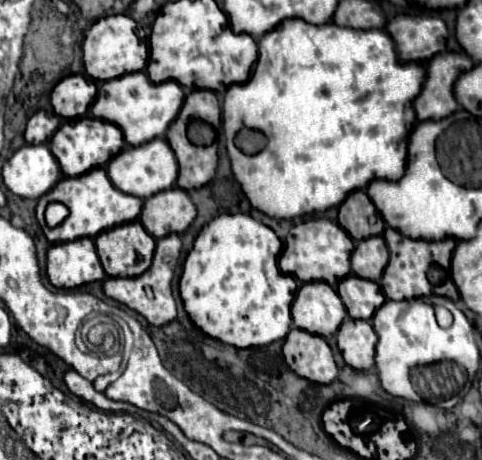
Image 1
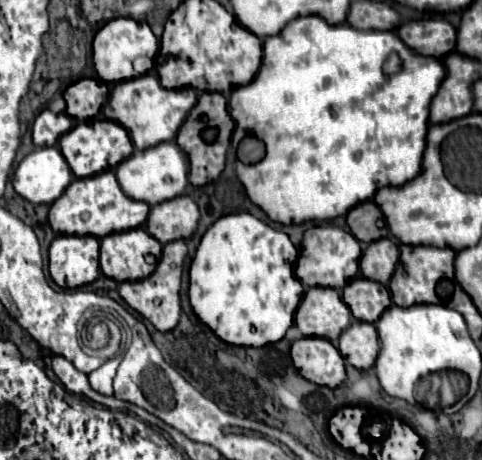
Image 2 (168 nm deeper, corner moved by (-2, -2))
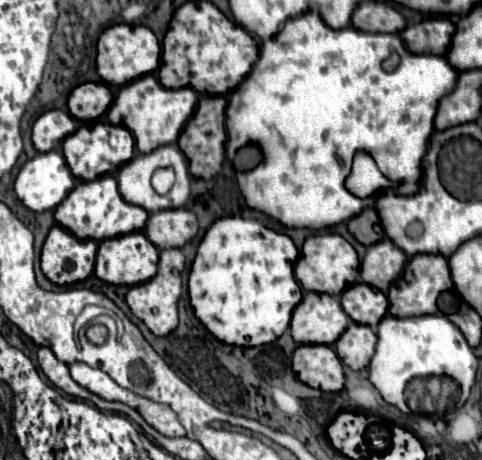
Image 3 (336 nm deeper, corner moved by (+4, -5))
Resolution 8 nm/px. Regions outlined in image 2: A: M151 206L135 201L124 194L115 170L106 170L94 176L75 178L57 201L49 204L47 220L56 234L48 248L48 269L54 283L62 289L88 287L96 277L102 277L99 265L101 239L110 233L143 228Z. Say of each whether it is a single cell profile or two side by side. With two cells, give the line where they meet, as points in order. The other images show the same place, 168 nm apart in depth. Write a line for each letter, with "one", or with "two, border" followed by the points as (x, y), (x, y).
A: two, border (56, 235), (59, 233), (91, 235), (100, 240)

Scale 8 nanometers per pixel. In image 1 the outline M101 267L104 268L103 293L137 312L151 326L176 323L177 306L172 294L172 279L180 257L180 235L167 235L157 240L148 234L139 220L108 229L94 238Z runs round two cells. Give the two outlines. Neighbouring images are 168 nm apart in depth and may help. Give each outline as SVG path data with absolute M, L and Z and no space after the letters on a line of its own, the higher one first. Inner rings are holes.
M139 220L108 229L94 238L97 255L107 278L130 278L142 275L153 261L157 239L148 234Z
M167 235L157 240L153 261L148 270L142 275L130 278L105 278L103 280L103 293L114 301L123 303L133 312L137 312L151 326L161 327L163 325L176 323L177 306L172 294L172 279L177 271L180 247L182 246L180 235Z

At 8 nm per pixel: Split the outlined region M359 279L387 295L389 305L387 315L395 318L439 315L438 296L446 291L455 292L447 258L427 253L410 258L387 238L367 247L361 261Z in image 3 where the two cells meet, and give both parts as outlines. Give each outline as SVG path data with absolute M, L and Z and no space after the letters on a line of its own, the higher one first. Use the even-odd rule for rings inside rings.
M385 238L380 243L367 247L361 261L359 279L387 295L391 284L400 279L409 259L392 240Z
M427 253L414 255L409 259L407 267L404 267L400 279L395 280L387 292L389 305L387 315L395 318L439 315L438 296L446 291L455 292L447 258Z

